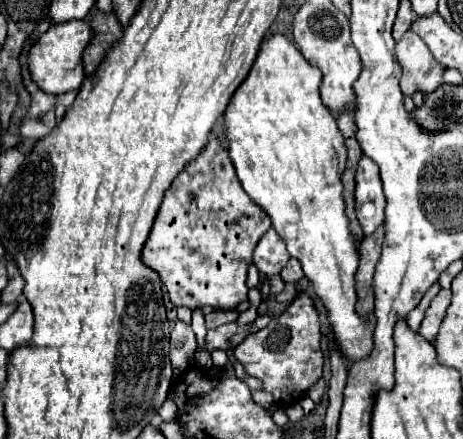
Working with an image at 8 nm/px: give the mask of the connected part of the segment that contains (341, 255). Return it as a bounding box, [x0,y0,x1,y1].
[223,34,375,362]

